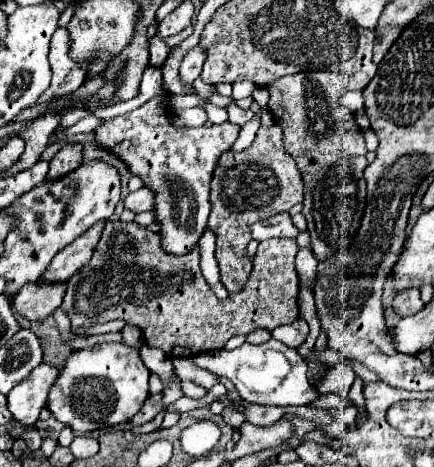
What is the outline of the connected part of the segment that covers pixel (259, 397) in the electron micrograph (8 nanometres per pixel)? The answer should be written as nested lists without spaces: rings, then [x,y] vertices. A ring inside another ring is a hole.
[[[271,339],[261,345],[243,343],[239,349],[233,351],[209,351],[195,357],[195,363],[199,367],[205,367],[213,371],[215,375],[227,377],[239,391],[241,399],[255,405],[307,405],[313,399],[320,397],[315,389],[307,383],[307,363],[299,357],[295,349],[289,349],[287,345]]]

